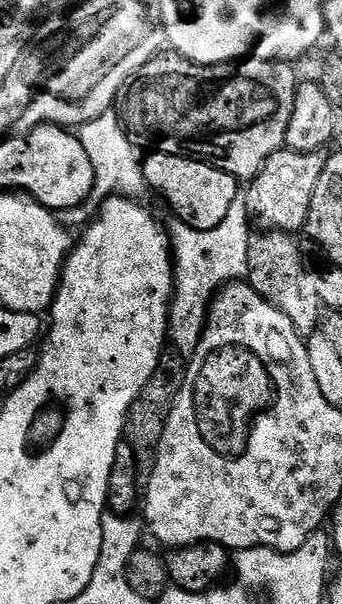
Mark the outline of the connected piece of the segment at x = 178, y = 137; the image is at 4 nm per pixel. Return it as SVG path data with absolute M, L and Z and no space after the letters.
M162 52L124 83L115 109L125 135L142 151L194 158L227 172L232 178L252 180L270 156L284 147L299 85L299 77L293 69L290 63L272 62L256 56L221 62L218 66L204 66L187 60L182 54Z

